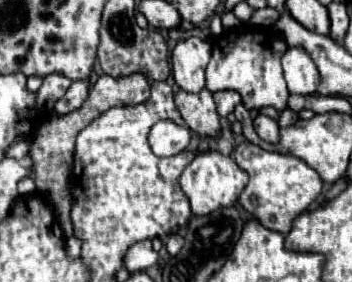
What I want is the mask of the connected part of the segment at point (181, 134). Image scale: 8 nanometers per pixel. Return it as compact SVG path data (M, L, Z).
M158 121L148 139L150 139L150 147L158 157L172 157L178 155L180 151L184 151L190 143L190 129L176 125L174 121Z

